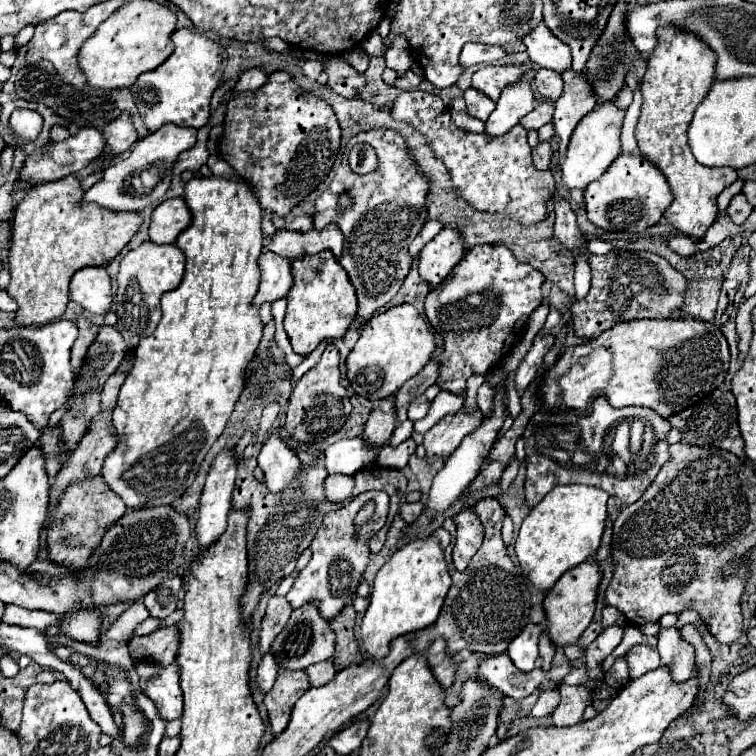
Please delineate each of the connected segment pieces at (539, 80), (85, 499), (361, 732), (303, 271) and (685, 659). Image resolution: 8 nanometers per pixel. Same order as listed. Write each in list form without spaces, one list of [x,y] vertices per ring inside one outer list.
[[[538,69],[534,83],[536,89],[542,93],[542,97],[546,99],[556,101],[562,95],[562,77],[552,69]]]
[[[96,475],[86,477],[80,485],[68,485],[64,497],[56,503],[56,513],[48,521],[48,559],[58,565],[76,565],[84,569],[88,557],[98,549],[104,533],[126,513],[126,505]]]
[[[352,721],[344,729],[340,729],[336,735],[332,735],[330,747],[338,755],[350,755],[352,751],[356,751],[362,745],[362,741],[368,733],[368,727],[370,727],[370,721]]]
[[[322,251],[316,255],[304,255],[292,263],[294,285],[286,295],[288,309],[284,317],[284,329],[292,343],[294,353],[308,357],[320,341],[344,337],[348,327],[352,325],[358,309],[356,293],[348,275],[338,265],[338,259],[332,251]]]
[[[664,627],[658,633],[658,651],[662,663],[670,667],[674,679],[686,681],[694,669],[694,647],[680,635],[676,627]]]

